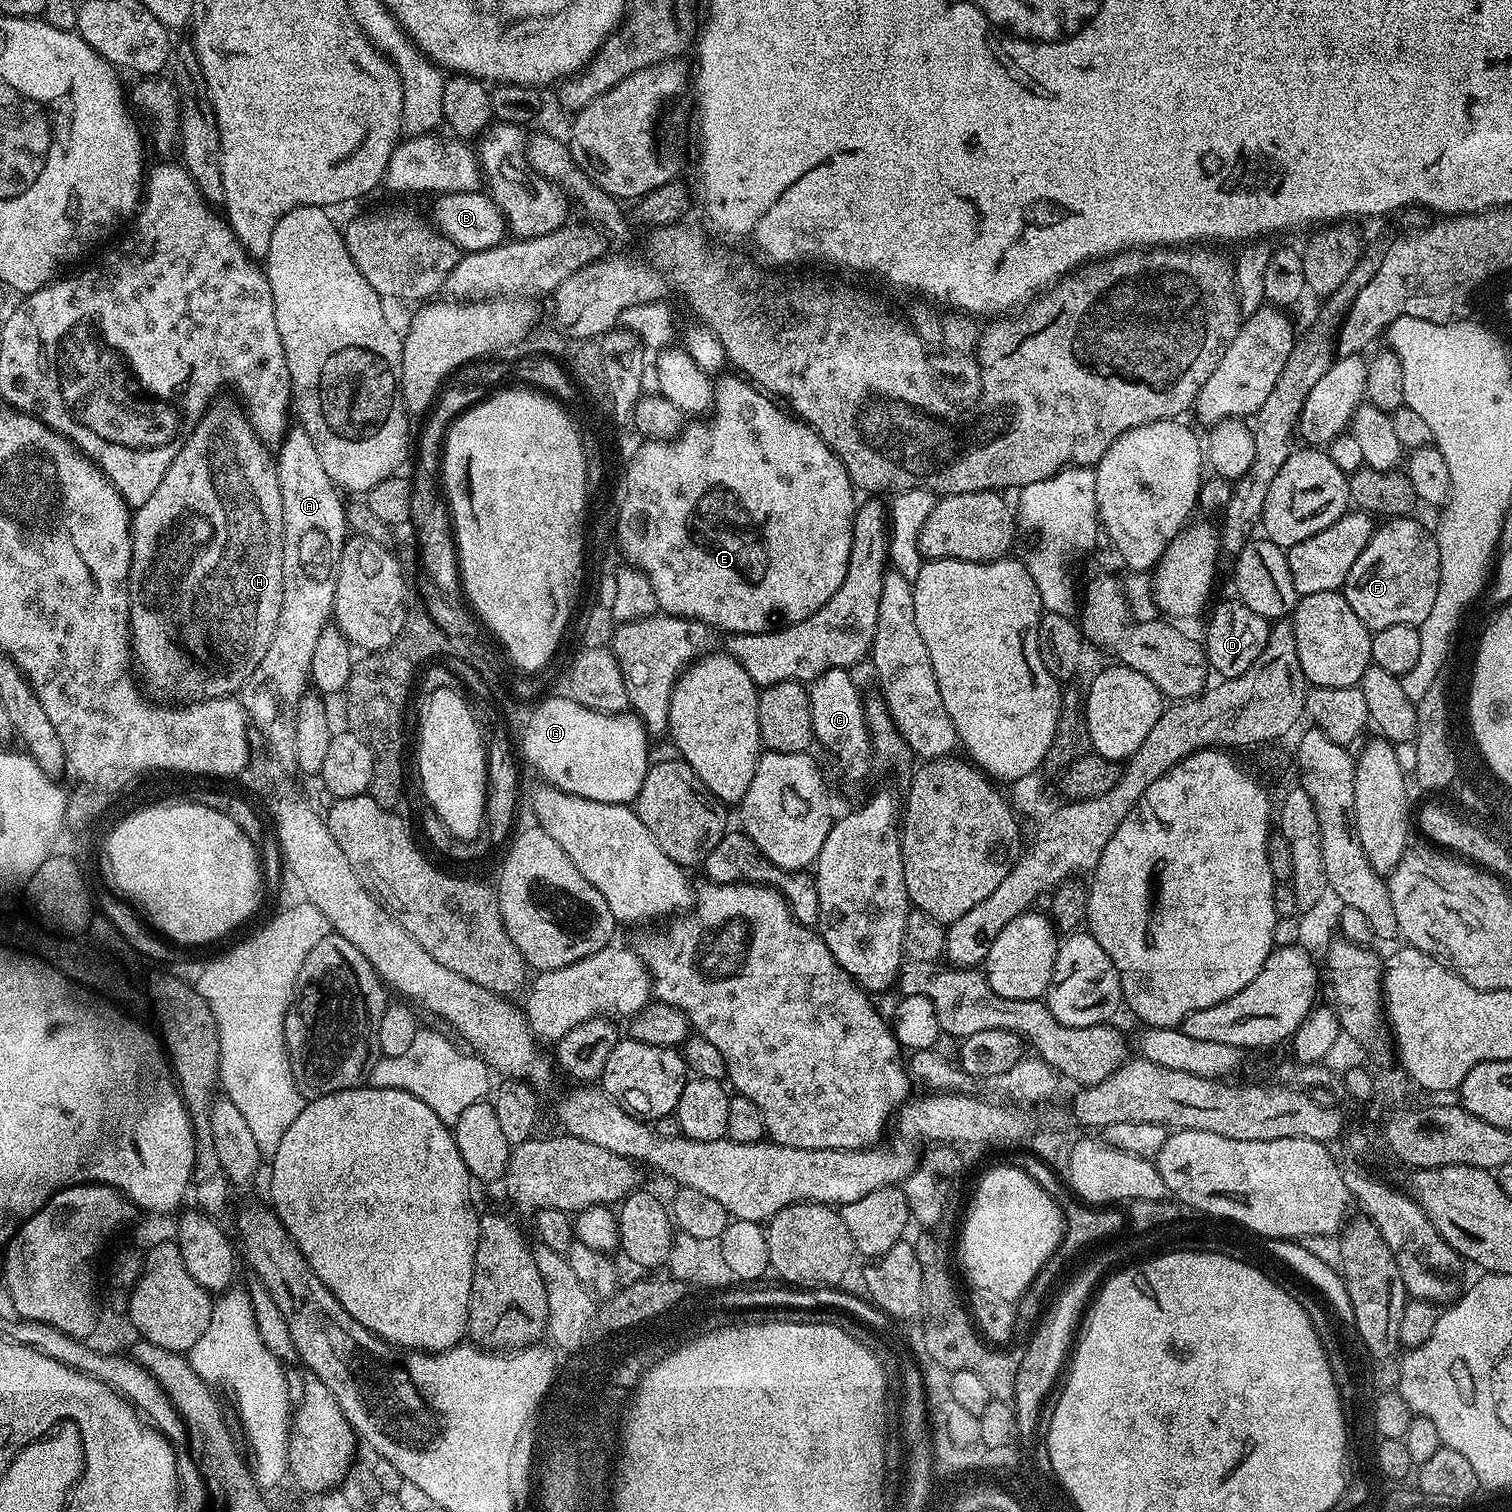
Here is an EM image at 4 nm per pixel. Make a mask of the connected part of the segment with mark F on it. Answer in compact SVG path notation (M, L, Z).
M1392 518L1375 529L1366 542L1366 550L1358 554L1354 566L1350 566L1350 574L1346 574L1342 595L1350 602L1350 610L1358 614L1358 618L1370 630L1386 626L1402 626L1426 622L1430 609L1434 606L1434 598L1438 598L1438 582L1440 581L1440 555L1435 535L1428 532L1416 521L1416 518Z

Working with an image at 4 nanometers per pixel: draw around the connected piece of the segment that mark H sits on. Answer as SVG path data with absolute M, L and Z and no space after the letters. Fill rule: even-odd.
M221 395L219 398L213 400L208 405L207 410L201 414L200 419L191 425L190 431L184 436L184 445L178 450L174 462L170 462L170 466L166 470L162 482L158 482L158 490L154 490L146 498L146 502L142 502L142 506L135 509L132 517L132 561L130 562L130 570L128 571L128 630L132 638L132 664L134 665L135 675L142 685L143 691L152 698L165 696L168 699L165 701L168 702L217 700L219 696L232 696L239 693L244 683L250 678L250 674L254 674L254 666L258 666L258 662L262 662L266 650L270 648L270 638L274 638L274 630L278 626L278 614L282 610L282 538L284 537L284 531L282 530L282 490L278 482L278 474L276 473L276 462L269 445L260 439L259 432L253 428L252 422L248 419L248 413L244 411L241 401L233 398L231 395L229 395L230 397L223 396Z

